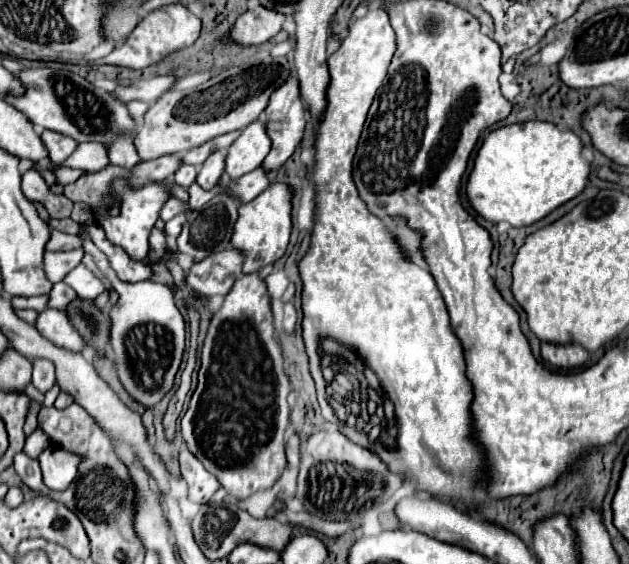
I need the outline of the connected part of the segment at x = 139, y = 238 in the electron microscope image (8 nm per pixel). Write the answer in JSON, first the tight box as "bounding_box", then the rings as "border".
{"bounding_box":[95,179,169,261],"border":[[[113,179],[111,183],[111,199],[117,203],[119,207],[119,215],[95,215],[95,221],[103,227],[107,239],[121,247],[131,259],[135,261],[145,261],[149,255],[149,233],[155,225],[155,221],[159,219],[159,209],[163,207],[163,203],[169,199],[169,195],[165,195],[165,189],[159,185],[145,185],[145,187],[133,187],[127,179]]]}

